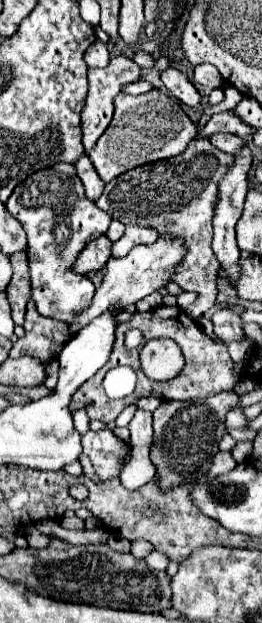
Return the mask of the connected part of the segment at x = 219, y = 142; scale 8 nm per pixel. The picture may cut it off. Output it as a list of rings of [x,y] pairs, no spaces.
[[[216,133],[210,137],[210,141],[214,147],[218,147],[224,153],[236,153],[244,145],[244,141],[240,137],[230,135],[230,133]]]

